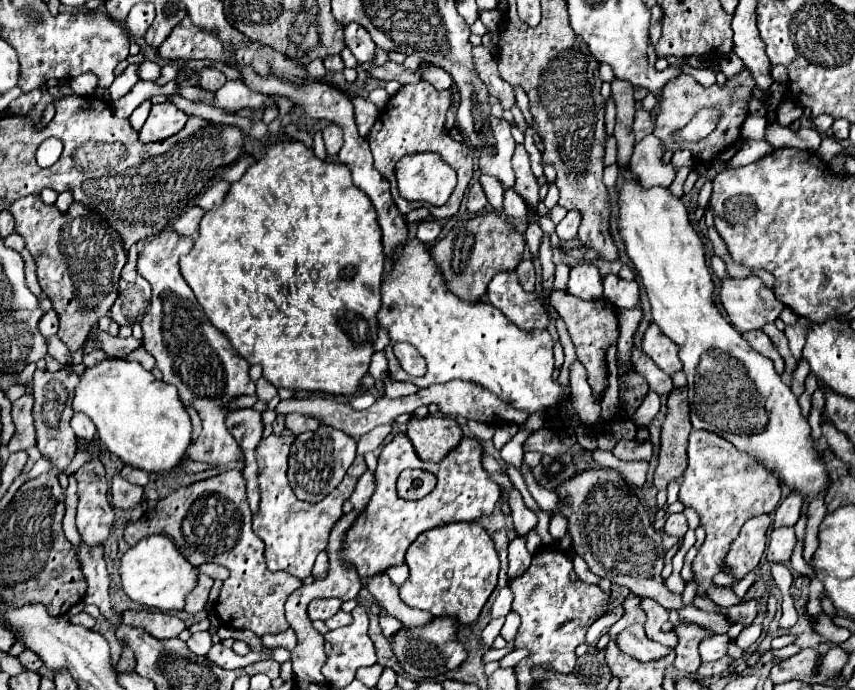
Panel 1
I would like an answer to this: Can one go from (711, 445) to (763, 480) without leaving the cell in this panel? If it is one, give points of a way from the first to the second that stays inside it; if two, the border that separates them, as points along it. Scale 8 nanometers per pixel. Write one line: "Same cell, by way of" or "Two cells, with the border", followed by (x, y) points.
Same cell, by way of (731, 473)

